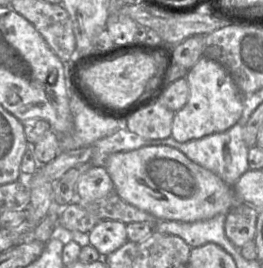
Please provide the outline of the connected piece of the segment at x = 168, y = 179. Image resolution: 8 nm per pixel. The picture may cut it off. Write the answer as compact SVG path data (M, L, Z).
M146 146L111 154L106 163L115 193L158 220L196 222L227 214L238 202L234 188L170 146Z

